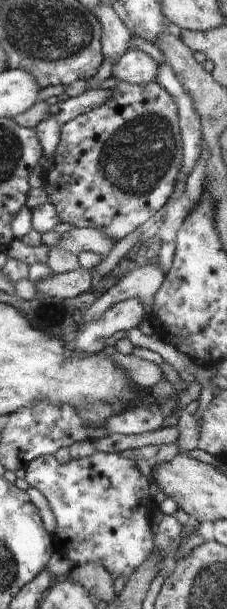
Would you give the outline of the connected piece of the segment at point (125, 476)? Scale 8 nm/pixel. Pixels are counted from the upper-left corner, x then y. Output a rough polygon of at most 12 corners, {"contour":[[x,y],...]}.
{"contour":[[95,451],[29,463],[73,566],[126,582],[154,552],[154,488]]}

